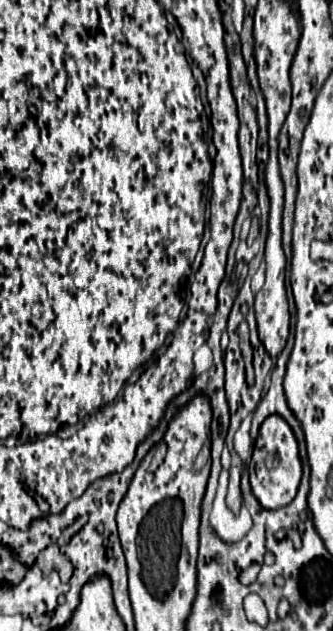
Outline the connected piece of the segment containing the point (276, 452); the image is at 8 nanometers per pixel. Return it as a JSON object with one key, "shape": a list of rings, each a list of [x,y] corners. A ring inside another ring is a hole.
{"shape":[[[279,415],[267,417],[265,423],[261,425],[259,437],[255,441],[253,459],[249,463],[249,479],[255,497],[265,509],[279,509],[295,499],[301,481],[301,459],[293,431]]]}

